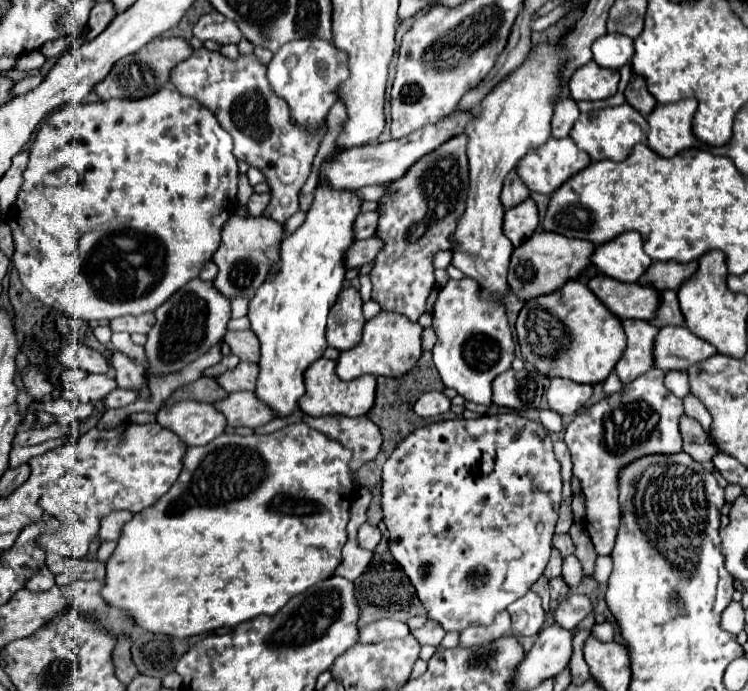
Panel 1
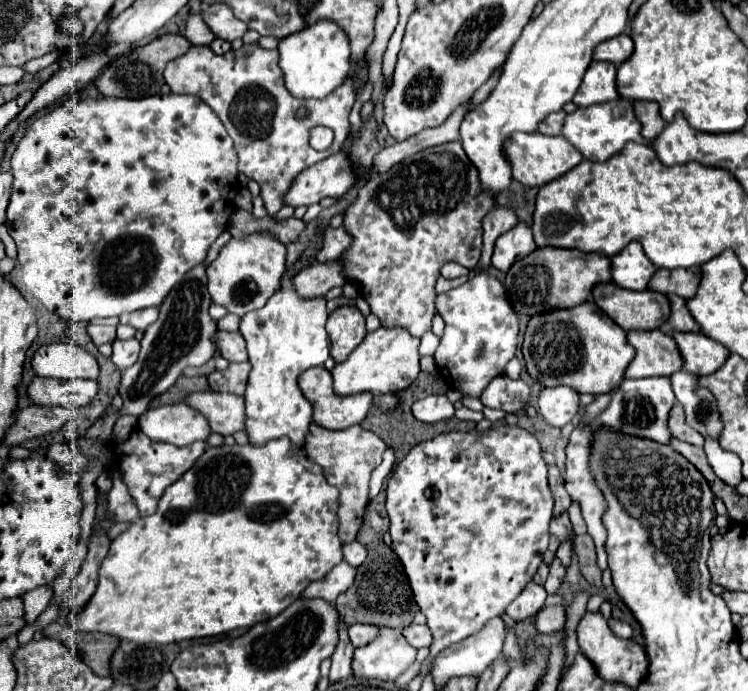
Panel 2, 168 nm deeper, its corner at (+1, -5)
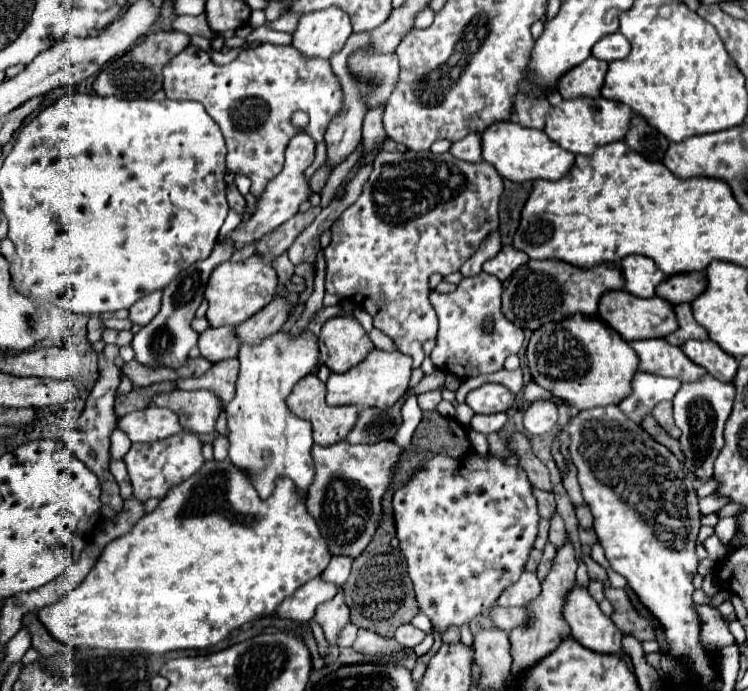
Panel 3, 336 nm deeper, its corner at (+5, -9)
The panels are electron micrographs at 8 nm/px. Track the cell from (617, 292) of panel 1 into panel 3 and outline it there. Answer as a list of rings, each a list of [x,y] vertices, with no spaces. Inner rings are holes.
[[[614,290],[600,298],[598,316],[602,322],[612,326],[626,342],[632,340],[646,340],[646,338],[666,338],[678,328],[678,320],[674,314],[674,304],[664,298],[636,298],[626,290]]]

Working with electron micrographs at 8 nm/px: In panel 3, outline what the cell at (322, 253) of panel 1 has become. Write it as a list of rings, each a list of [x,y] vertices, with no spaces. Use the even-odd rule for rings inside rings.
[[[278,332],[266,338],[260,346],[242,346],[238,352],[238,360],[240,360],[240,376],[236,384],[236,398],[226,406],[228,430],[230,430],[228,460],[248,476],[252,486],[258,490],[260,500],[266,500],[272,494],[276,480],[280,478],[290,478],[296,486],[296,494],[304,496],[314,480],[314,462],[310,454],[314,444],[312,426],[310,422],[300,420],[288,410],[286,398],[290,396],[294,384],[306,374],[310,374],[316,368],[316,362],[320,362],[318,338],[312,332],[306,332],[300,338],[296,338],[296,342],[292,342],[286,332]]]

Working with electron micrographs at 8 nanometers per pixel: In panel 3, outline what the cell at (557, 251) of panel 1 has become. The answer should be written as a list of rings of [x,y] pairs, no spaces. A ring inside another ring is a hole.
[[[530,260],[504,282],[502,312],[522,330],[538,330],[546,322],[560,322],[574,314],[596,316],[602,294],[620,288],[624,288],[624,276],[616,264],[580,270],[556,260]]]

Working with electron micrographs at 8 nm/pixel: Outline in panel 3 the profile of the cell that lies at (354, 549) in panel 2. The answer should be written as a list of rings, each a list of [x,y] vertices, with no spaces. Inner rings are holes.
[[[332,556],[330,564],[326,566],[326,570],[322,572],[322,578],[328,582],[334,582],[336,586],[344,586],[344,582],[350,576],[350,566],[352,566],[352,558],[342,558],[342,556]]]

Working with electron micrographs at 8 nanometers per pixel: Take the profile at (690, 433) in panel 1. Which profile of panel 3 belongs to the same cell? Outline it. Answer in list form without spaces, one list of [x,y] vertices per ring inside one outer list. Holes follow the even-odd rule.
[[[660,402],[654,406],[652,410],[652,416],[658,420],[658,424],[672,436],[672,438],[680,438],[680,430],[676,428],[674,424],[674,418],[672,418],[672,402]]]

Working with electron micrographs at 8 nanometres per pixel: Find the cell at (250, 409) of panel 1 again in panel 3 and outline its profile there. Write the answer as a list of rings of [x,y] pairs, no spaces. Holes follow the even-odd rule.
[[[172,390],[168,394],[160,394],[152,398],[152,404],[164,406],[176,412],[180,418],[180,426],[194,434],[214,432],[216,420],[220,416],[220,408],[224,406],[220,398],[216,398],[212,392],[206,392],[206,390],[200,390],[200,392]]]

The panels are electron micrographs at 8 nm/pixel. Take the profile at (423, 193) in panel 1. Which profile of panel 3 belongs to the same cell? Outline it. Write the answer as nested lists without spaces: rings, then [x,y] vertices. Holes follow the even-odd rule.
[[[396,150],[396,152],[376,152],[374,154],[374,162],[372,162],[372,174],[366,180],[360,198],[348,206],[342,216],[334,222],[334,236],[332,242],[324,248],[324,260],[326,260],[326,292],[328,294],[336,294],[356,306],[362,306],[372,318],[374,318],[374,326],[378,330],[382,330],[384,334],[388,334],[394,342],[396,348],[402,354],[408,354],[414,364],[412,368],[420,368],[422,360],[424,360],[424,350],[422,344],[430,338],[436,338],[436,326],[438,326],[438,318],[436,312],[432,310],[430,302],[428,302],[428,278],[432,274],[452,274],[458,272],[460,266],[480,248],[480,244],[490,236],[492,230],[498,228],[498,204],[500,204],[500,196],[502,196],[502,178],[496,172],[496,168],[488,166],[488,162],[476,162],[476,164],[468,164],[468,162],[460,162],[456,158],[452,158],[452,154],[432,154],[430,150],[426,152],[412,152],[412,150]]]

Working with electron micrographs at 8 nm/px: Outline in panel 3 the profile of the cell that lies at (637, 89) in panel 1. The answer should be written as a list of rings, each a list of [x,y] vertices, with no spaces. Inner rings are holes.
[[[632,116],[624,142],[630,150],[636,150],[640,156],[652,162],[662,162],[670,144],[658,130],[652,130],[652,126],[648,126],[648,122],[638,116]]]

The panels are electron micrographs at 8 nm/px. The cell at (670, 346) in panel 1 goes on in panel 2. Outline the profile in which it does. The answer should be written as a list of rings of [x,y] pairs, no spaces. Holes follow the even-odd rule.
[[[676,332],[672,334],[672,338],[676,340],[676,346],[684,360],[682,368],[694,376],[712,374],[730,356],[730,352],[722,344],[710,340],[700,332]]]

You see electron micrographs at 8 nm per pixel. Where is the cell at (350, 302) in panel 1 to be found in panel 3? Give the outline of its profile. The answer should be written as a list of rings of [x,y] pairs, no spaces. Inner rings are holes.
[[[338,316],[338,318],[328,320],[322,326],[322,332],[320,332],[320,344],[326,346],[326,352],[324,352],[324,358],[322,358],[324,366],[328,366],[330,372],[340,372],[340,374],[358,366],[368,356],[368,352],[374,348],[366,330],[352,316]]]

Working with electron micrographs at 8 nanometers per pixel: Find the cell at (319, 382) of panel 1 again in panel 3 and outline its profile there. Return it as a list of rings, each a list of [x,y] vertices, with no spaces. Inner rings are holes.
[[[308,374],[294,386],[294,390],[286,402],[288,402],[288,408],[292,414],[296,414],[298,418],[308,420],[312,424],[314,442],[320,446],[330,446],[330,444],[336,444],[348,436],[348,432],[356,424],[358,408],[356,406],[340,406],[340,408],[328,406],[324,396],[326,396],[326,384],[320,382],[320,378],[316,374]]]

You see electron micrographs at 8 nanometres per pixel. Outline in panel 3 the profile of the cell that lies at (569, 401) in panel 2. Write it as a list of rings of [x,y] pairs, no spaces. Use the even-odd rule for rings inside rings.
[[[536,400],[524,412],[524,428],[528,434],[546,434],[556,426],[558,410],[550,400]]]

